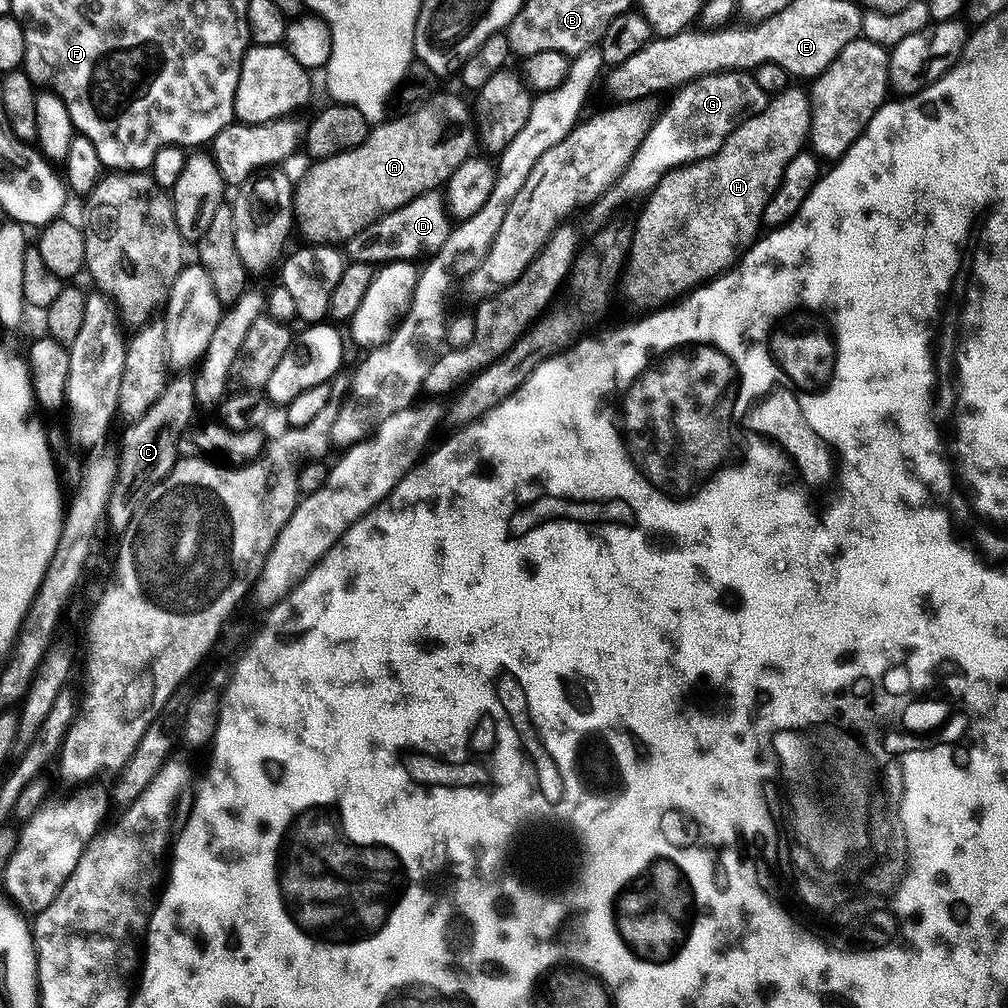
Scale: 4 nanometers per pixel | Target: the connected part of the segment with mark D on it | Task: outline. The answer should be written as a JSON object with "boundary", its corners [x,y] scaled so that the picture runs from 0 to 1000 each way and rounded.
{"boundary":[[[436,189],[421,190],[403,204],[384,210],[344,239],[344,253],[359,262],[380,264],[390,258],[412,259],[412,254],[417,254],[420,250],[436,251],[446,229],[444,216],[446,217],[446,210],[441,195]]]}

